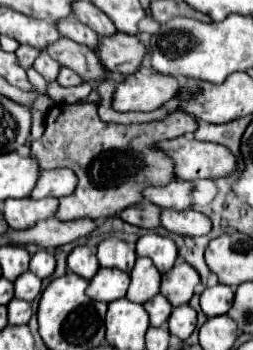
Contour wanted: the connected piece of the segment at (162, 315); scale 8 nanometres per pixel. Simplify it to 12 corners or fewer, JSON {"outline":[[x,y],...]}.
{"outline":[[163,294],[153,296],[143,306],[151,326],[163,326],[173,306]]}

